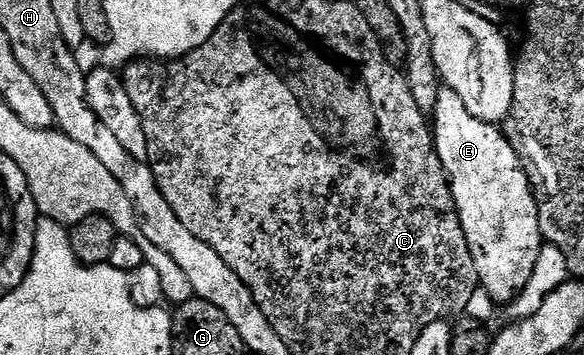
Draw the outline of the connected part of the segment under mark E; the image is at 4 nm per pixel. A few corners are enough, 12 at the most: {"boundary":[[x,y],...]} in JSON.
{"boundary":[[453,91],[433,113],[480,285],[533,278],[539,207],[502,131]]}

